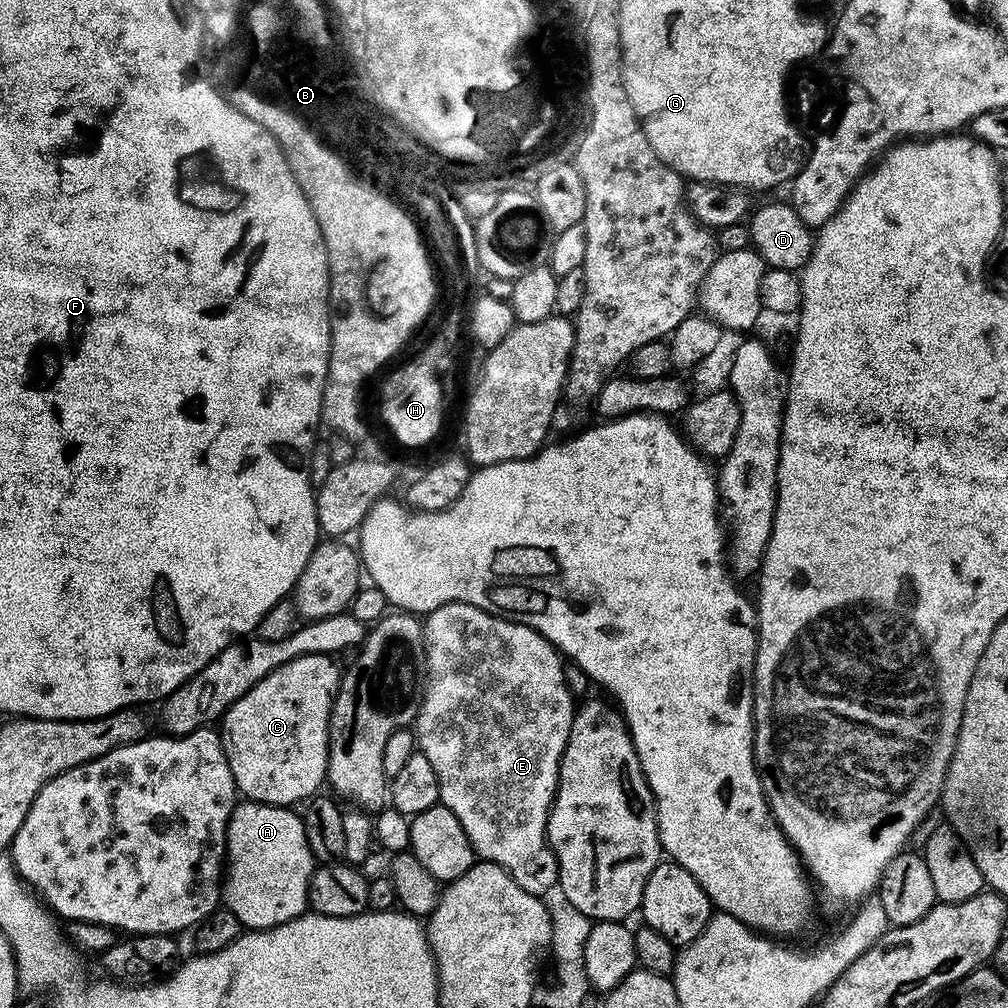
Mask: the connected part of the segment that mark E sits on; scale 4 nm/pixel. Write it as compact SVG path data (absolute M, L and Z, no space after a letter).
M447 604L446 606L442 606L438 610L427 613L422 627L424 630L424 667L426 669L426 675L424 678L422 695L420 697L420 709L418 710L418 714L414 721L414 740L418 745L419 752L428 759L430 766L434 766L434 774L438 778L438 786L440 787L440 804L443 805L443 807L449 808L449 810L451 810L454 814L454 818L458 818L458 822L462 826L462 830L468 839L469 849L471 849L475 855L477 852L477 854L480 855L477 857L479 857L481 861L502 866L510 874L510 878L514 878L514 882L518 882L518 886L522 886L522 890L526 890L535 896L543 897L545 892L558 884L556 878L556 859L552 854L552 847L548 844L548 815L552 809L552 799L556 797L556 786L558 784L558 774L560 773L560 759L566 750L566 742L570 738L570 726L572 725L572 718L574 715L572 694L568 690L567 682L564 681L565 661L562 659L560 653L556 651L556 647L554 647L546 638L542 638L542 634L538 634L538 630L534 630L530 626L519 624L513 620L504 620L501 616L495 616L481 608L475 608L473 604Z

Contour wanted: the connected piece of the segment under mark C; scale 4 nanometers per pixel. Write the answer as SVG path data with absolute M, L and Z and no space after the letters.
M318 654L294 658L290 662L278 666L270 674L266 674L266 678L262 678L262 682L258 682L249 692L242 694L242 698L238 698L238 702L231 704L227 712L224 713L218 724L220 745L224 747L226 762L230 766L230 774L234 774L236 791L241 797L255 800L257 804L296 806L296 803L299 805L301 802L307 801L325 787L328 774L328 723L332 717L332 702L336 698L336 691L340 689L342 675L341 665L336 665L334 661L332 656L319 656Z

